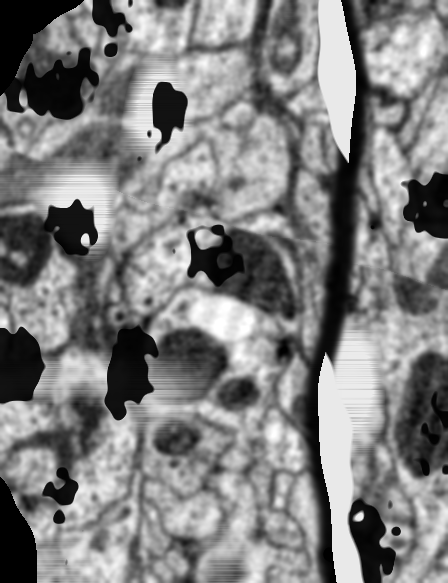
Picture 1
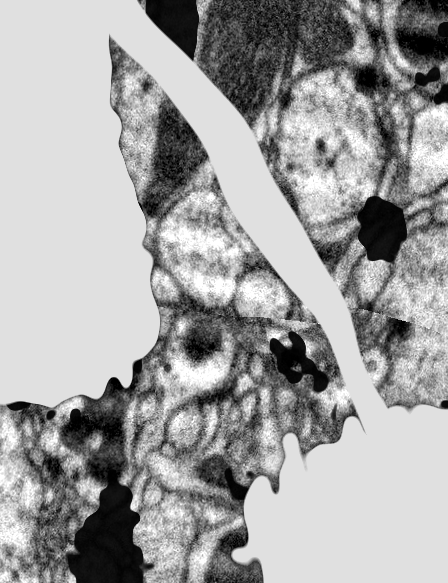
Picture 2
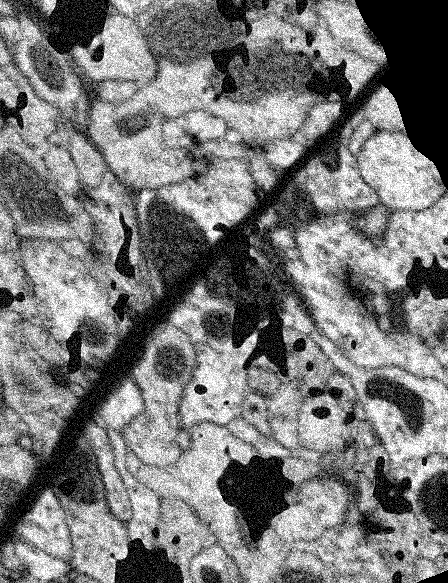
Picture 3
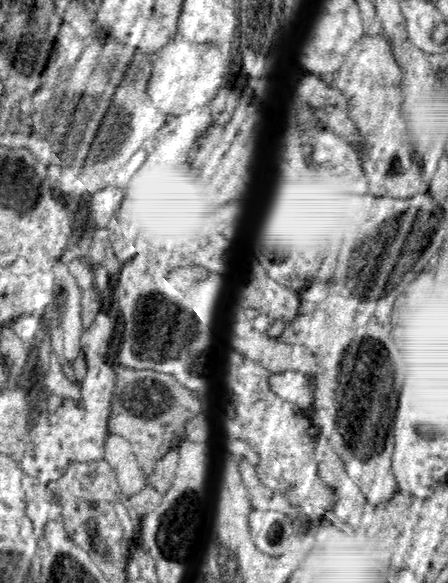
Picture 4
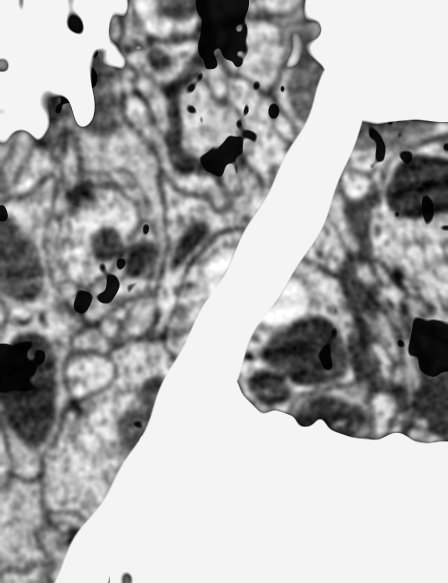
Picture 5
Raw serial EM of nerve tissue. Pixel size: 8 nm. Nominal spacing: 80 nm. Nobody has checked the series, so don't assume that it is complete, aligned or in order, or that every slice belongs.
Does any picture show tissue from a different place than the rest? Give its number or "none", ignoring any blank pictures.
2

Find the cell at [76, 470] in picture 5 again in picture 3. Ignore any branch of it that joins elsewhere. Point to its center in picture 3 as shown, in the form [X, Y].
[165, 364]

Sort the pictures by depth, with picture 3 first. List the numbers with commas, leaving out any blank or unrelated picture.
3, 1, 4, 5

